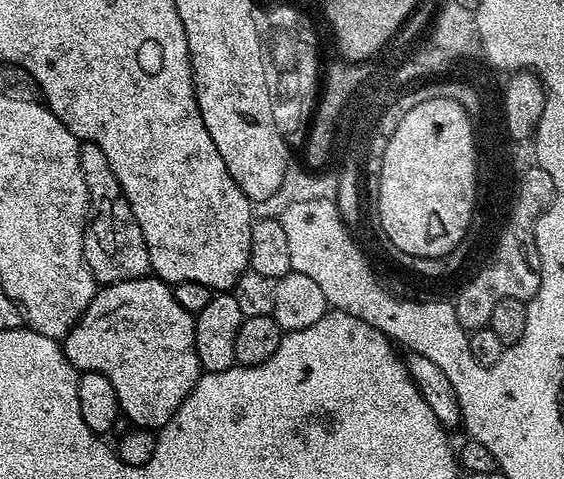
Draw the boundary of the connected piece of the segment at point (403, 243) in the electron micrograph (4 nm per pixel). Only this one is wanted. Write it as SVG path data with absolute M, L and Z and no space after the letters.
M428 99L408 111L387 141L378 180L376 221L391 246L407 257L448 255L469 231L470 220L479 196L478 165L474 162L476 131L466 109L452 99Z

